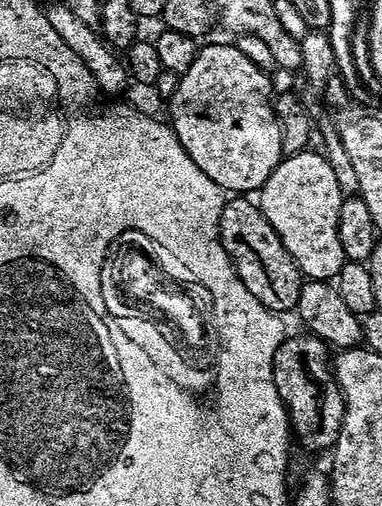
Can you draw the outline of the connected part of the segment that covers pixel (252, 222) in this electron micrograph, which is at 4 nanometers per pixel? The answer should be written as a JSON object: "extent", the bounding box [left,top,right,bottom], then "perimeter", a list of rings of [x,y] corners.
{"extent":[220,194,302,314],"perimeter":[[[236,194],[225,199],[220,215],[220,241],[228,255],[229,264],[234,266],[237,280],[242,282],[242,286],[246,290],[250,290],[250,294],[254,298],[258,298],[258,302],[262,306],[266,306],[268,311],[277,314],[291,313],[295,309],[302,283],[301,270],[294,262],[294,258],[290,258],[286,246],[282,246],[274,226],[270,226],[270,222],[262,214],[260,205],[255,199],[244,194]]]}

